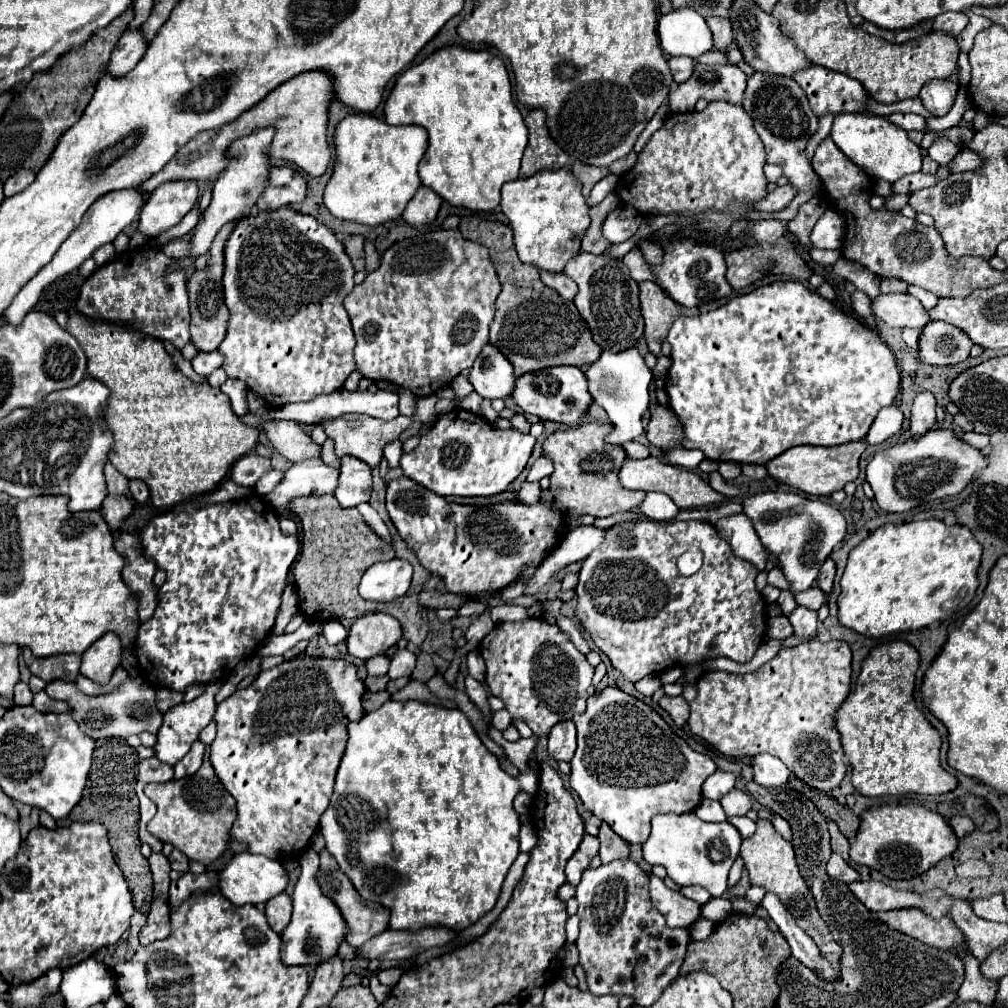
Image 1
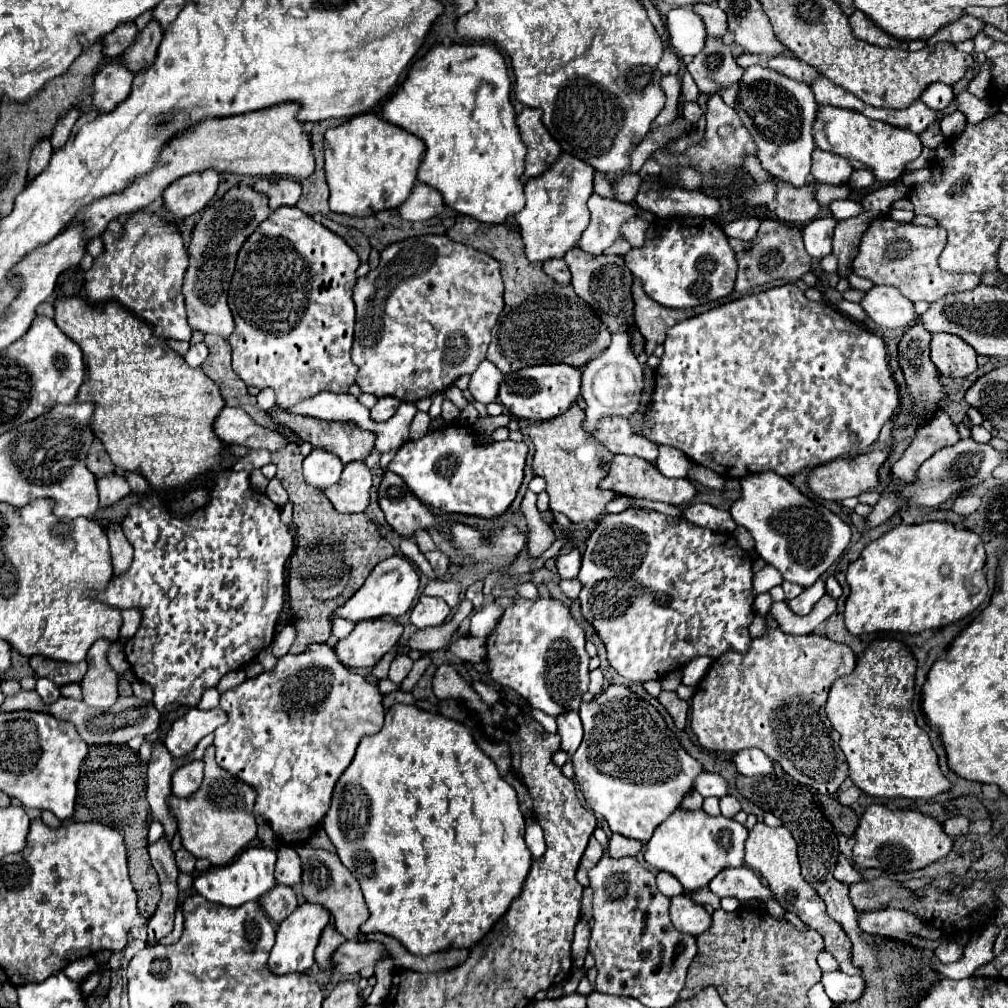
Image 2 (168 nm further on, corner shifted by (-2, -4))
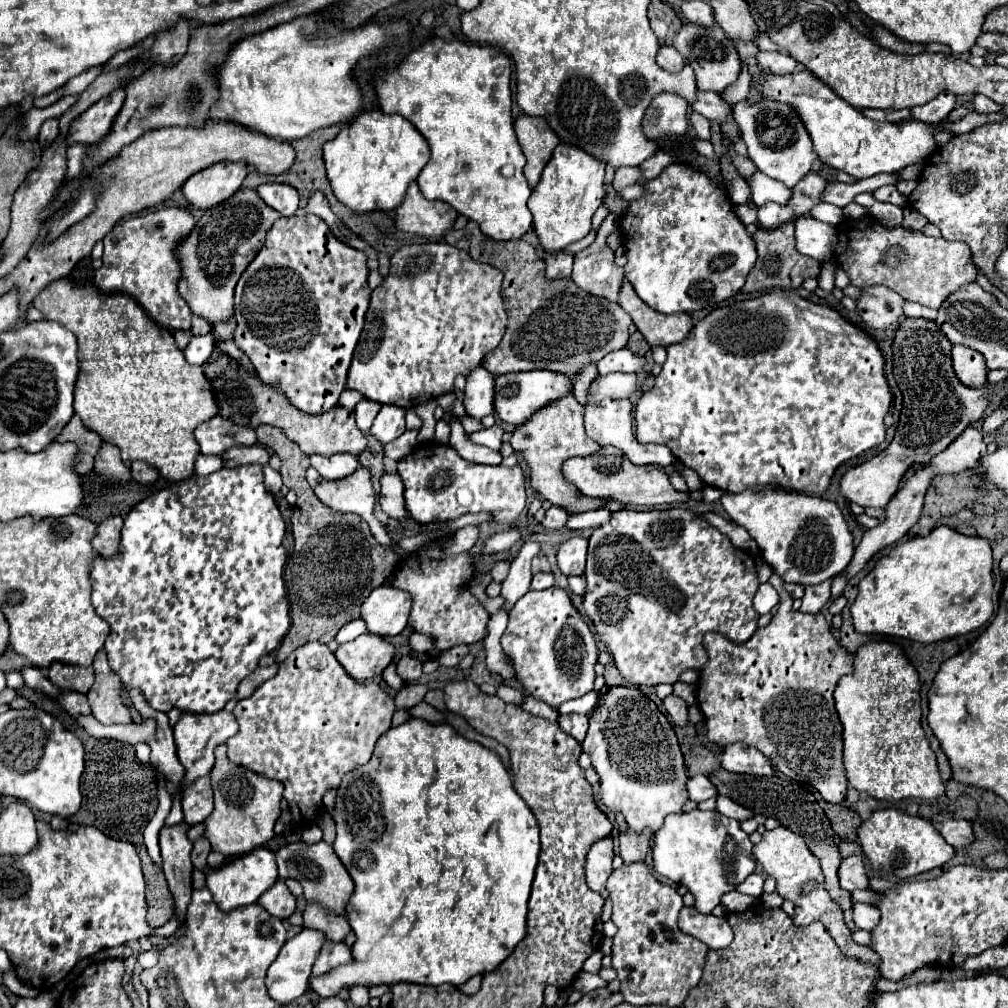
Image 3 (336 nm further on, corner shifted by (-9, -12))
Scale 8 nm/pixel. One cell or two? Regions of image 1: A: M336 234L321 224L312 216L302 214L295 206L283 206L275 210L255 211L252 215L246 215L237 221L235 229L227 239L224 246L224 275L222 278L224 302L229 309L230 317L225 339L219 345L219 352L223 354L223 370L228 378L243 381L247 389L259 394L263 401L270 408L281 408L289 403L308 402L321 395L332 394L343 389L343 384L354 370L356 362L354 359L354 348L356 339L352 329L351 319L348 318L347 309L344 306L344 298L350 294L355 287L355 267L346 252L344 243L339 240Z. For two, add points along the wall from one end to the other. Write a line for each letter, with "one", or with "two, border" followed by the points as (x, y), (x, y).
A: one

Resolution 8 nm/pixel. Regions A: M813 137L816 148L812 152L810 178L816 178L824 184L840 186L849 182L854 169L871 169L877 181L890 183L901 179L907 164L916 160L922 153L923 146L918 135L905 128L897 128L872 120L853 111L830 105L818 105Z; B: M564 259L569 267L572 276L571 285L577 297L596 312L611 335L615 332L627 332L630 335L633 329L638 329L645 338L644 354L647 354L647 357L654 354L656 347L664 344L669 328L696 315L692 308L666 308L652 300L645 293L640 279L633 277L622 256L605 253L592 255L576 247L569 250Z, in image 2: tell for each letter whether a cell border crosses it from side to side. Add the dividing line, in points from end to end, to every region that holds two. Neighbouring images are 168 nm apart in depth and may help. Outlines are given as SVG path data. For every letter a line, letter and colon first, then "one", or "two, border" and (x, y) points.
A: two, border (816, 148), (818, 147), (841, 155), (854, 168)
B: two, border (634, 277), (631, 284), (631, 295), (636, 328)

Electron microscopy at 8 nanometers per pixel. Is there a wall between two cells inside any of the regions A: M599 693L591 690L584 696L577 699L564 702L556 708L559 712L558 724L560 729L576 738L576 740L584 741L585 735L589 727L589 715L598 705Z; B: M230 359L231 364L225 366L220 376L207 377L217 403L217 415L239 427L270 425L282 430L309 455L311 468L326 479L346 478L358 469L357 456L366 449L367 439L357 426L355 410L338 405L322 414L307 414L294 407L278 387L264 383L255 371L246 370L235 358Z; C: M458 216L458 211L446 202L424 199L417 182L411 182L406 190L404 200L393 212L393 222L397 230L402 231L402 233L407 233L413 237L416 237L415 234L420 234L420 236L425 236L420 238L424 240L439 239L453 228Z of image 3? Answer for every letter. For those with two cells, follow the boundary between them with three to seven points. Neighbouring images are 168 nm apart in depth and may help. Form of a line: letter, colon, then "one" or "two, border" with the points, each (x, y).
A: two, border (559, 715), (570, 712), (588, 715)
B: two, border (309, 455), (312, 453), (332, 454), (345, 451), (356, 457)
C: one

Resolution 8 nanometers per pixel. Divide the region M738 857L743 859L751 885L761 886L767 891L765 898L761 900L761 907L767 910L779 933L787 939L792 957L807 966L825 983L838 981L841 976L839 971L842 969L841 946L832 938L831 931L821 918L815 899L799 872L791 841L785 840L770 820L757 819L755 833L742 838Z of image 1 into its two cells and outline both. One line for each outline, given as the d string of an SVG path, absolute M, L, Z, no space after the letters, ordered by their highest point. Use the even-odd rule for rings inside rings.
M757 819L756 829L753 835L742 838L738 857L743 859L744 868L749 872L751 885L757 885L771 891L779 897L781 903L788 908L788 912L795 918L799 928L805 930L819 946L822 956L833 965L835 971L842 969L840 958L842 949L836 939L832 938L828 925L817 909L815 899L805 883L805 879L799 872L793 845L785 840L780 831L773 827L770 820Z
M767 891L761 907L767 910L773 923L776 923L779 933L783 934L787 939L788 946L791 948L792 957L807 966L816 977L832 983L839 980L840 972L835 971L833 965L822 956L819 946L805 930L799 928L795 918L788 912L788 908L784 906L779 897L771 891Z

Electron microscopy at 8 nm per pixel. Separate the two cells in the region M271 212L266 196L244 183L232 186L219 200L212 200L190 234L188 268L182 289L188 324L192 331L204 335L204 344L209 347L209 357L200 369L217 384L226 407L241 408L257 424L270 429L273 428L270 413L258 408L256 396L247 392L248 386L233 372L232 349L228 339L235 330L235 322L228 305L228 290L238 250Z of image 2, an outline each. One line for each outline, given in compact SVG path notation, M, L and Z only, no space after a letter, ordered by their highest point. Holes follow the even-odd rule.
M248 184L232 186L219 200L212 200L205 214L194 224L188 246L188 268L183 284L183 295L192 331L214 334L214 337L228 340L235 330L233 313L228 305L228 290L235 271L238 250L249 235L269 214L268 199Z
M205 334L204 344L209 347L210 354L200 369L217 384L226 407L241 408L257 424L272 429L270 413L258 408L256 396L247 392L248 386L233 372L232 349L228 340Z

